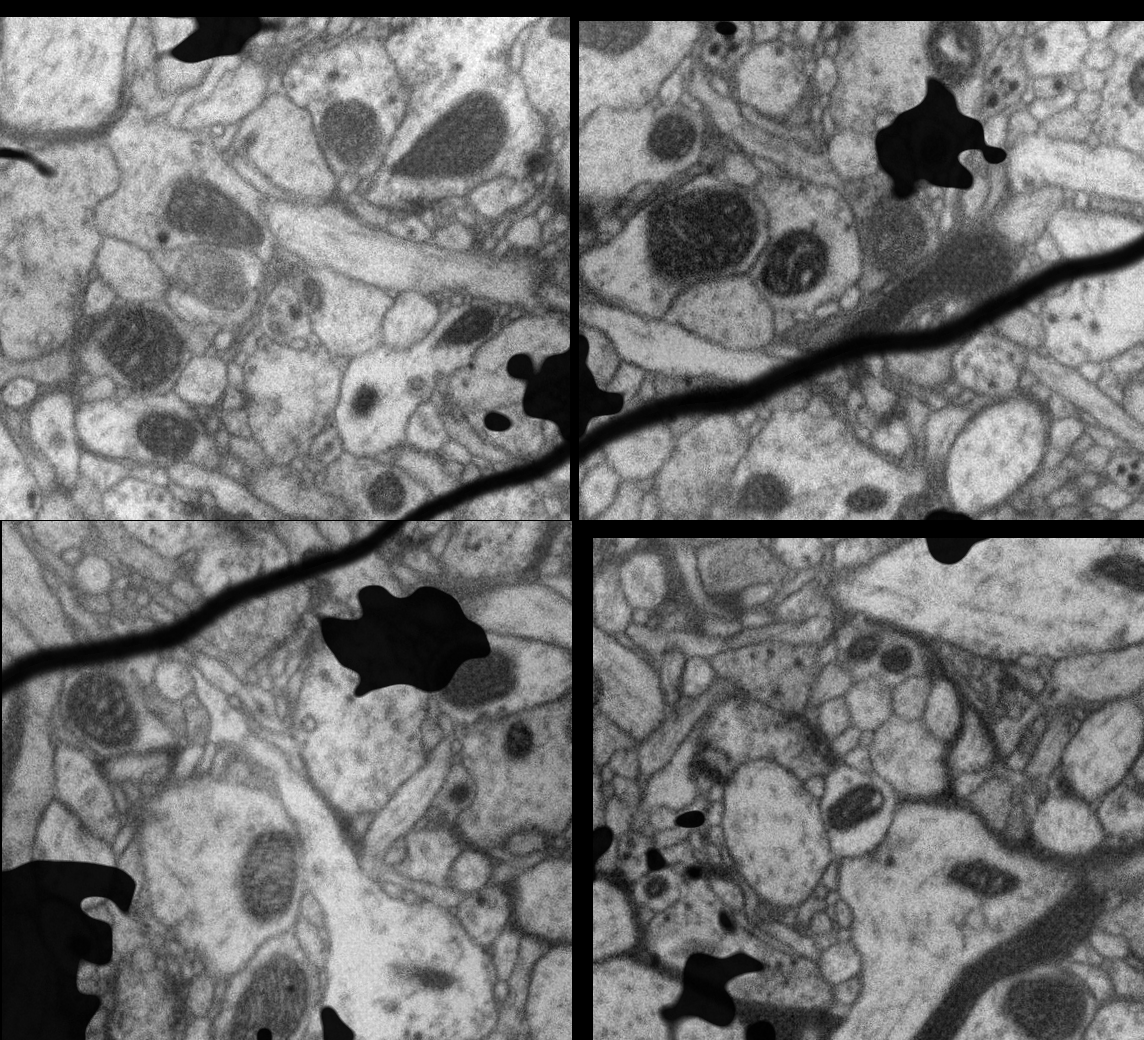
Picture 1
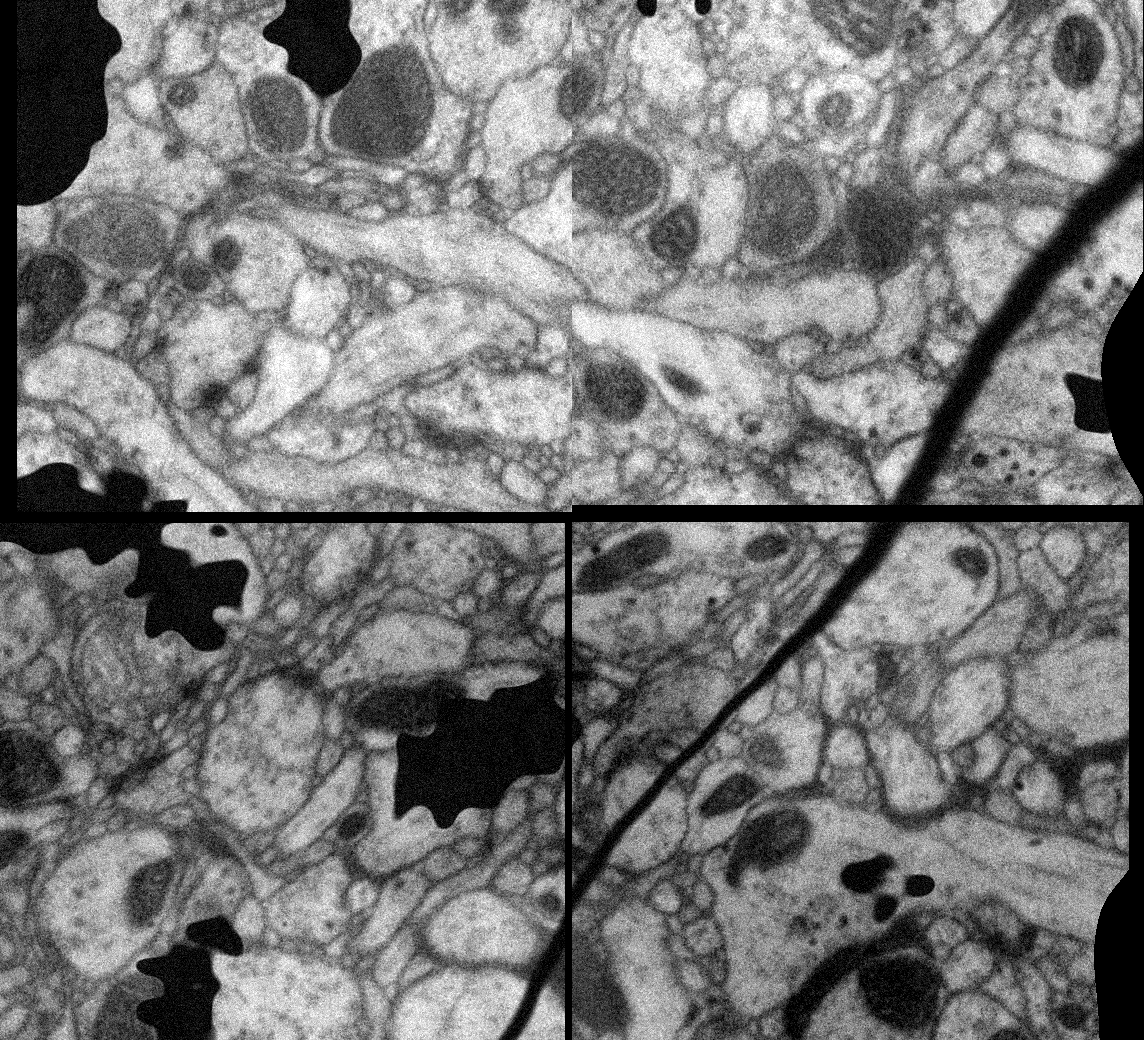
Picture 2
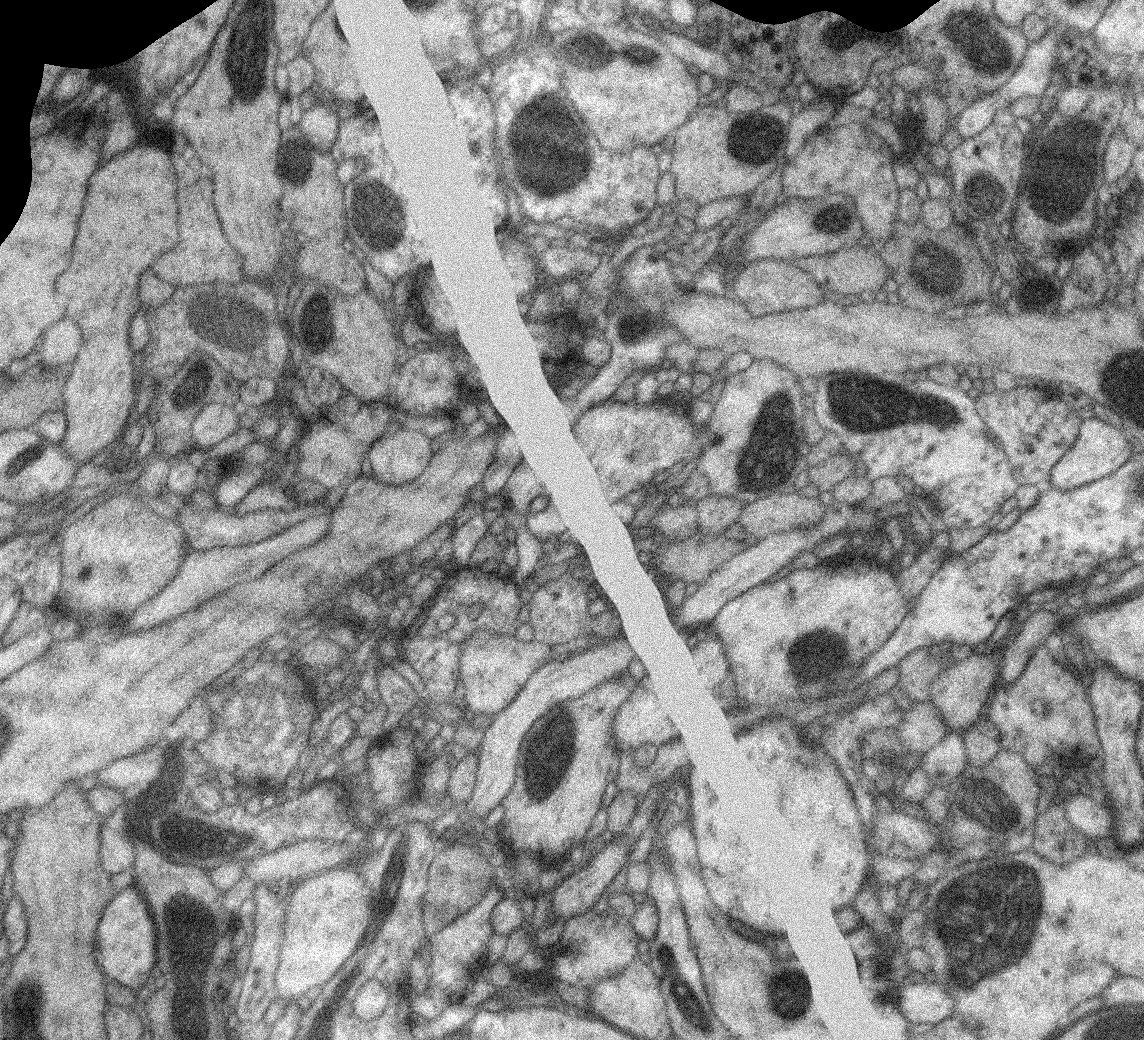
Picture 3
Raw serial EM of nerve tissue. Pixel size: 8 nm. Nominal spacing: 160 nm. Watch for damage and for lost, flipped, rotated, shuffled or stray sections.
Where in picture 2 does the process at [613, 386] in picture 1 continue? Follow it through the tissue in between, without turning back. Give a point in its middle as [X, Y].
[551, 341]

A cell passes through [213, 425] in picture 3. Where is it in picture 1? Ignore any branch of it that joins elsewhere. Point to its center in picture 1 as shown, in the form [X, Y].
[203, 381]

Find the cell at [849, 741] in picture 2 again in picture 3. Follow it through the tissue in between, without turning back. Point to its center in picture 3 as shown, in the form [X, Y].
[1093, 821]

